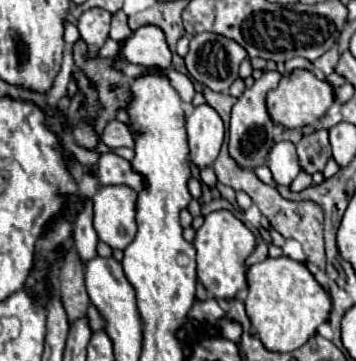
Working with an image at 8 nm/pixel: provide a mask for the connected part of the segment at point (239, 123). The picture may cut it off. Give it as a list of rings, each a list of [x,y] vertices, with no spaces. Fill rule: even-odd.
[[[265,71],[261,79],[255,81],[253,87],[245,89],[237,103],[231,109],[231,119],[229,119],[229,155],[235,159],[235,163],[241,169],[257,169],[267,163],[269,151],[273,147],[273,137],[275,137],[275,123],[267,111],[265,97],[267,91],[275,89],[279,85],[279,73],[277,71]]]

